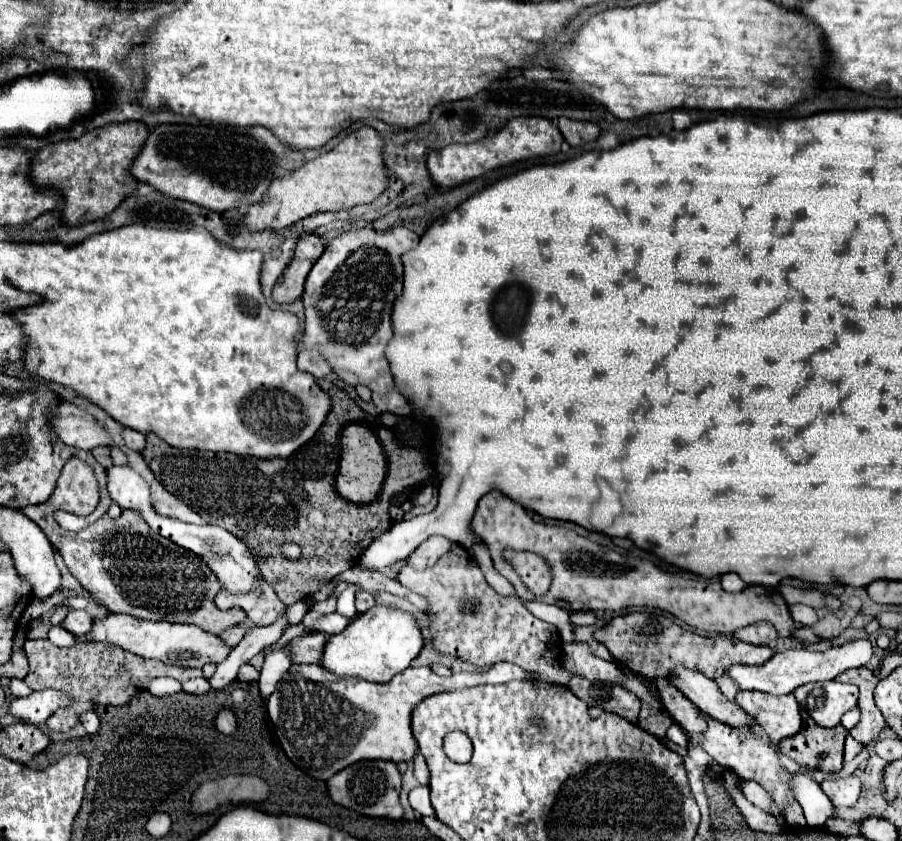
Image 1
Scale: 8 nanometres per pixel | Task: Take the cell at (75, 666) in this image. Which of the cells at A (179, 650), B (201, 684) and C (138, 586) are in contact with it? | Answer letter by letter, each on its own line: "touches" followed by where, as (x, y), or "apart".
A: touches (142, 657)
B: touches (192, 678)
C: apart

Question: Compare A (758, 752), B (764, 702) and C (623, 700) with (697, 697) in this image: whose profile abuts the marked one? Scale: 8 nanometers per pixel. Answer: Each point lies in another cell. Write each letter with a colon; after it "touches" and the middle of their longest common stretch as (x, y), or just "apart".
A: touches (726, 724)
B: touches (744, 710)
C: apart

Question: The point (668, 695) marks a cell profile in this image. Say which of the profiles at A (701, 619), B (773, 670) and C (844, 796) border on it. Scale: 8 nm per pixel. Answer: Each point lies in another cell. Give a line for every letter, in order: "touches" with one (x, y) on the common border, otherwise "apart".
A: apart
B: apart
C: apart

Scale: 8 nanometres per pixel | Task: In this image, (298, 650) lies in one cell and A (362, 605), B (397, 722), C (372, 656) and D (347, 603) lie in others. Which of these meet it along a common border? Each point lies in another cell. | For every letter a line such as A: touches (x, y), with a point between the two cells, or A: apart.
A: apart
B: touches (305, 663)
C: touches (323, 649)
D: apart

